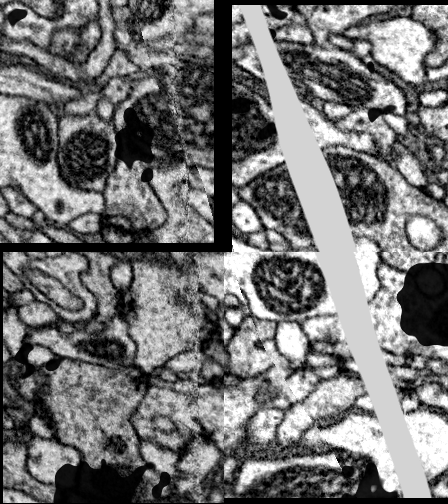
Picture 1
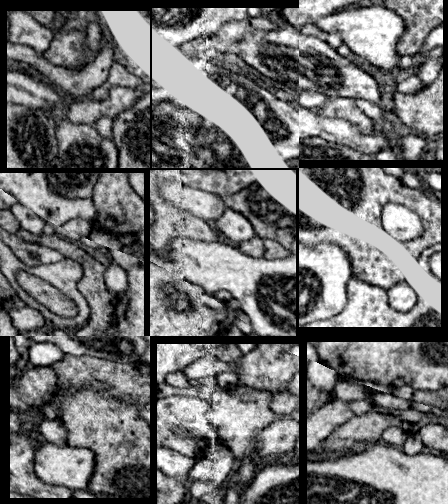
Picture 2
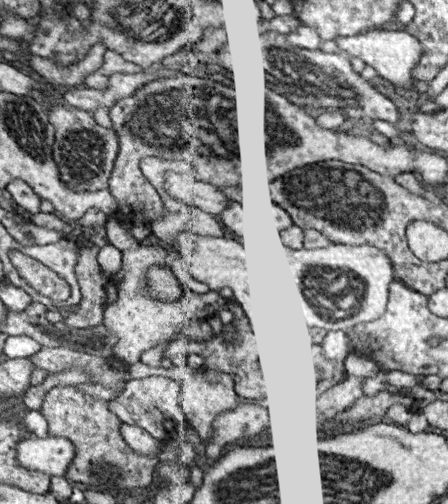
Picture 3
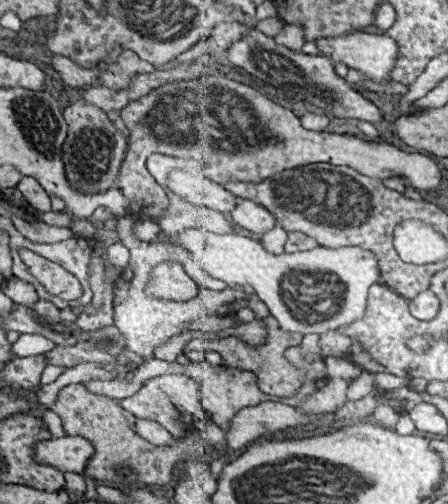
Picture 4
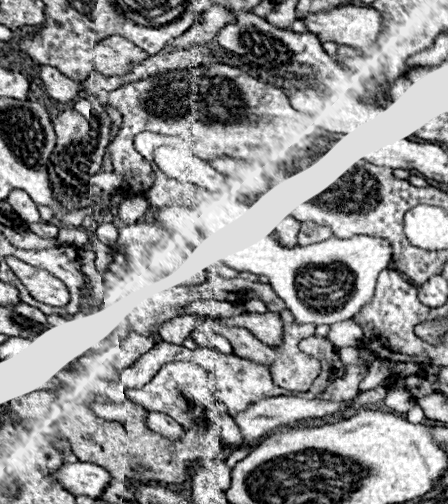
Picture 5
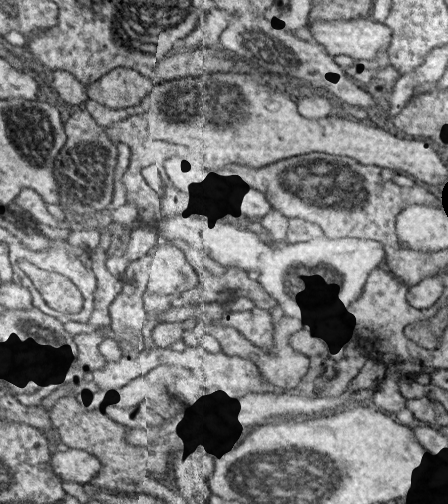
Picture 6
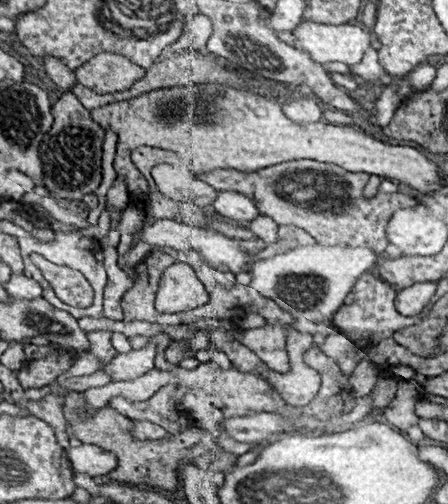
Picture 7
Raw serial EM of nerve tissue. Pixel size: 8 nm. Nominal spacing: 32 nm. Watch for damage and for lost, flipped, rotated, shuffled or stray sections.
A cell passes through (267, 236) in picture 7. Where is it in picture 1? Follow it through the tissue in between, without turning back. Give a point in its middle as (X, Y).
(259, 239)

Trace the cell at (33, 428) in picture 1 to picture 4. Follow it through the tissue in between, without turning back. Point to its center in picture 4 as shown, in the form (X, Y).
(51, 421)

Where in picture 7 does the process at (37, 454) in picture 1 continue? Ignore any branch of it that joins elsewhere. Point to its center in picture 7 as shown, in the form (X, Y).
(95, 462)

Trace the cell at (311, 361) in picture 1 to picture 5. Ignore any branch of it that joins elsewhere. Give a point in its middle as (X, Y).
(348, 355)

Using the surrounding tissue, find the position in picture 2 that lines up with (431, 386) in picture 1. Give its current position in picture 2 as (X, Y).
(434, 428)

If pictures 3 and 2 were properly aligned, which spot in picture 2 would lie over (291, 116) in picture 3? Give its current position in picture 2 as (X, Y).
(279, 110)

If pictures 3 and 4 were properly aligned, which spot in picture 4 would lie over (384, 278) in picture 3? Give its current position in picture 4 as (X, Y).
(367, 281)

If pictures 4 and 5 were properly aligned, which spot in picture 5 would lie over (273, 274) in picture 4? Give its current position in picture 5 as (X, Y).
(286, 266)

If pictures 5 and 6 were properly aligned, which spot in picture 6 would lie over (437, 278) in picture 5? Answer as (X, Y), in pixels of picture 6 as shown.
(427, 280)

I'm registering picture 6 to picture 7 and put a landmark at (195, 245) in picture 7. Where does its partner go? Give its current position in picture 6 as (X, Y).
(206, 239)

